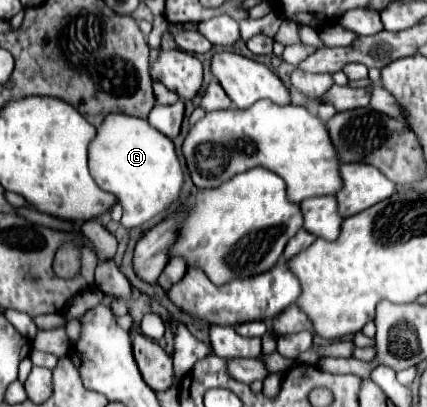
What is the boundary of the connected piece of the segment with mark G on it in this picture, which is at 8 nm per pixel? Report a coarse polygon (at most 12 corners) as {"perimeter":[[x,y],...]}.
{"perimeter":[[105,116],[89,144],[125,228],[183,186],[173,142],[145,118]]}

